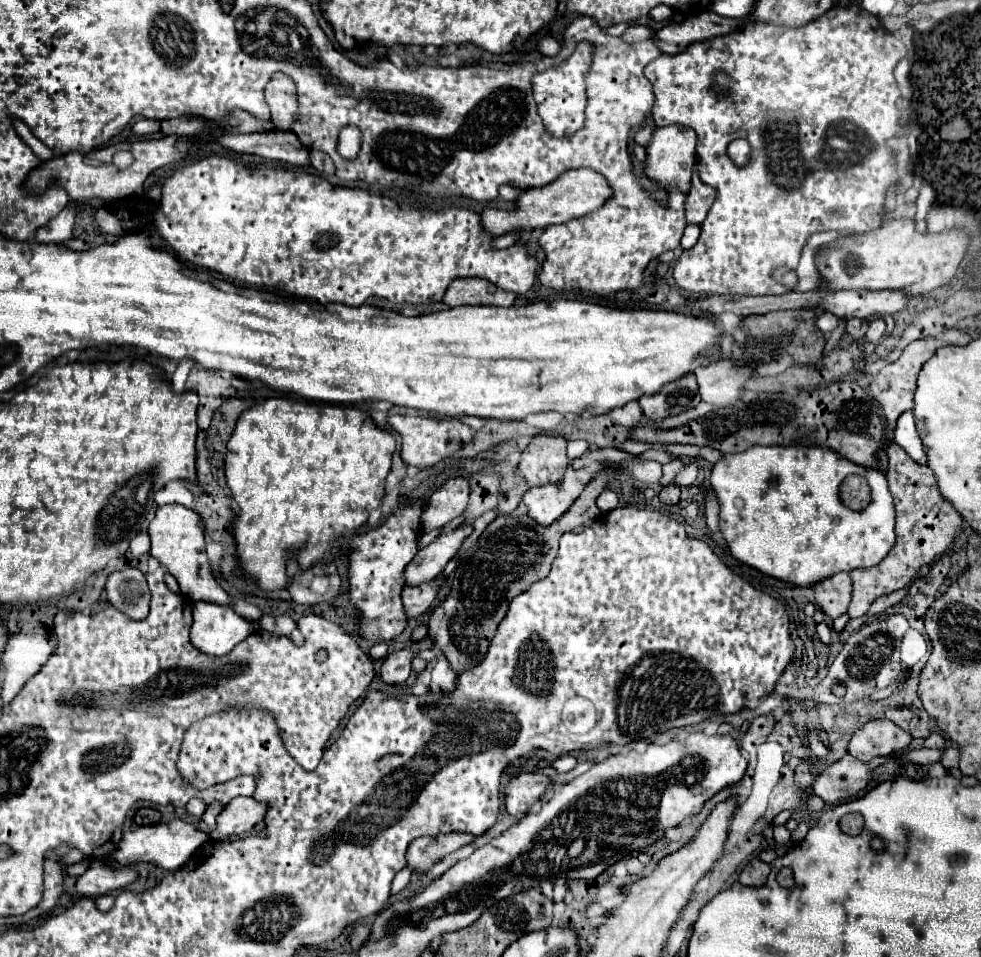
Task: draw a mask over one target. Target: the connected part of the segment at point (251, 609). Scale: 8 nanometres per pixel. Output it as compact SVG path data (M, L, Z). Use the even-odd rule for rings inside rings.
M236 601L232 609L234 609L240 617L244 617L246 621L252 621L252 623L258 623L260 617L262 617L260 609L258 609L256 605L252 605L252 603L246 603L246 601Z

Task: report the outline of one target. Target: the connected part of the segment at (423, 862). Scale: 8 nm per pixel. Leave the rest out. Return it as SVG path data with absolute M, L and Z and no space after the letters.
M448 833L448 835L440 835L440 837L418 837L408 847L408 853L406 853L408 867L414 873L426 875L444 857L448 857L450 853L454 853L460 847L470 845L474 839L476 837L472 837L470 833Z

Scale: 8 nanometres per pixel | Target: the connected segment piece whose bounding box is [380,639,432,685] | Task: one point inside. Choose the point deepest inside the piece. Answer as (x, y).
(395, 668)

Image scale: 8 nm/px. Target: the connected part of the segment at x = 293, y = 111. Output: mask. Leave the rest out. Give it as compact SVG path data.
M276 73L266 85L266 103L272 111L274 129L292 129L298 119L298 99L294 81L284 73Z

